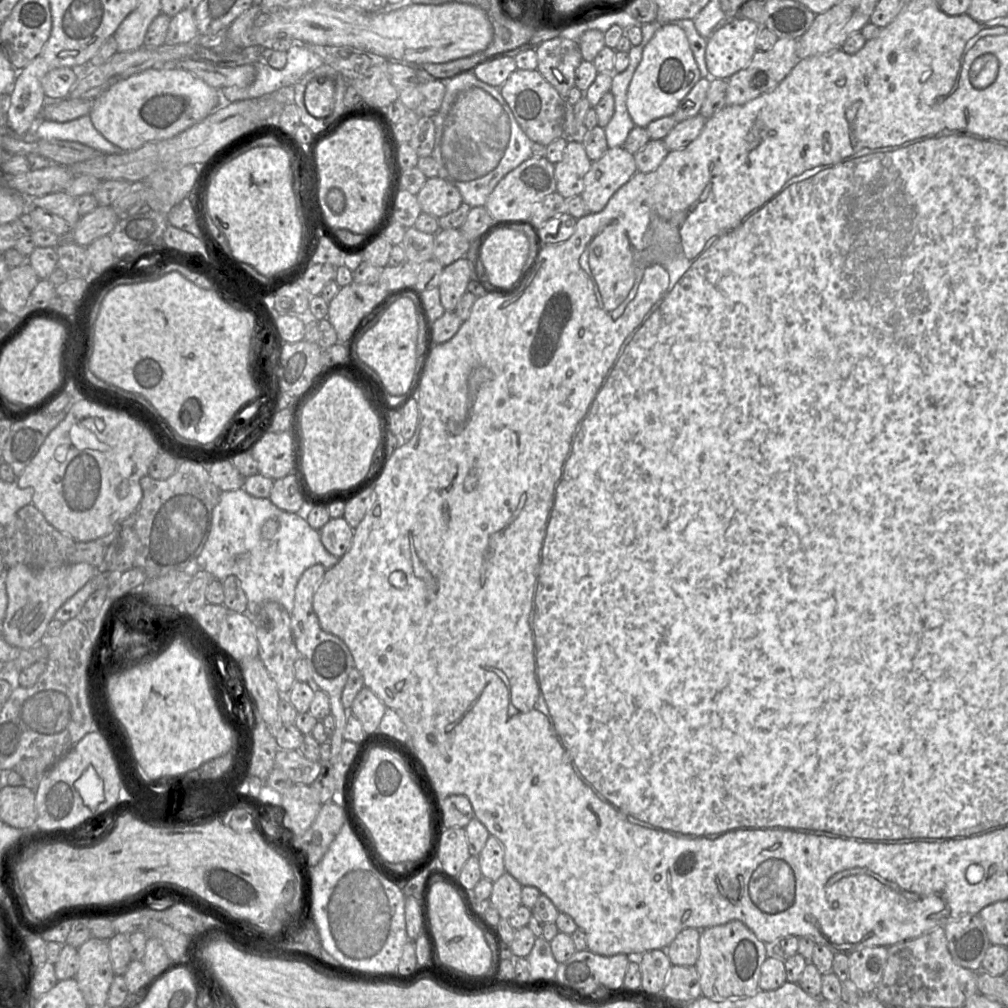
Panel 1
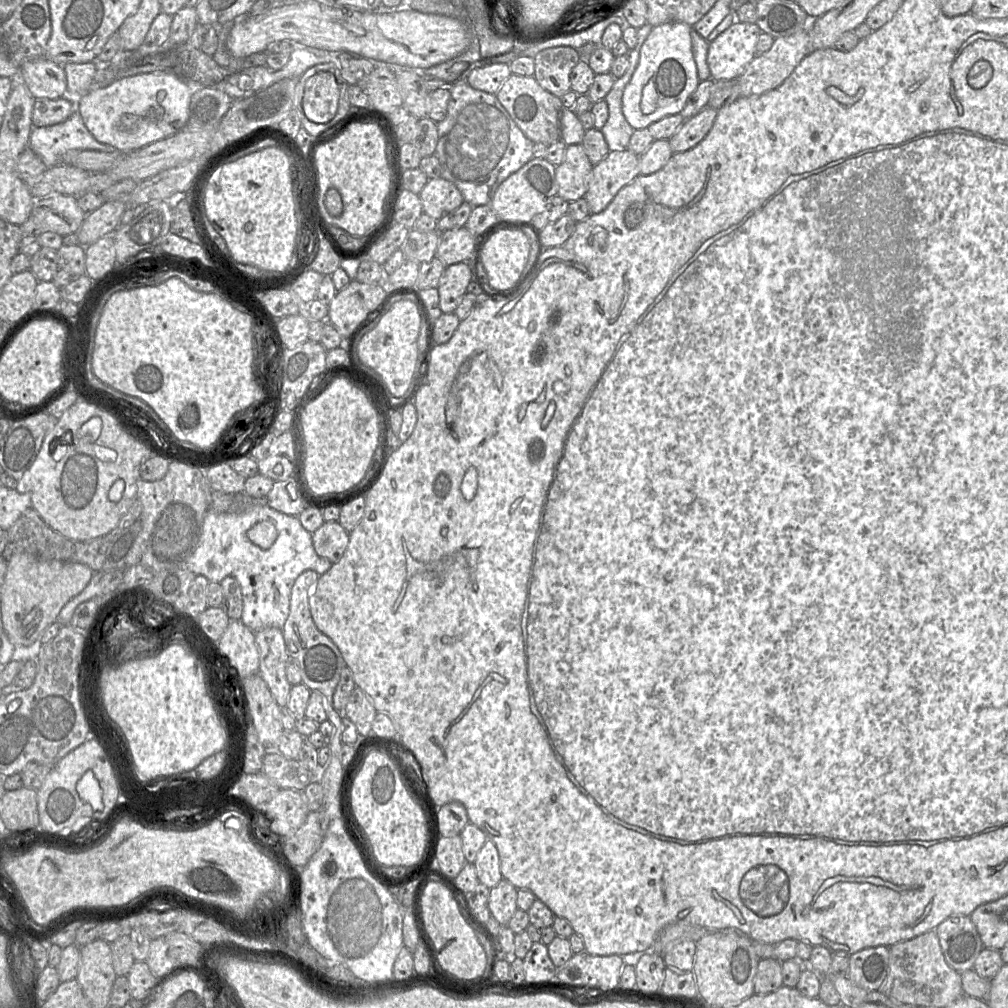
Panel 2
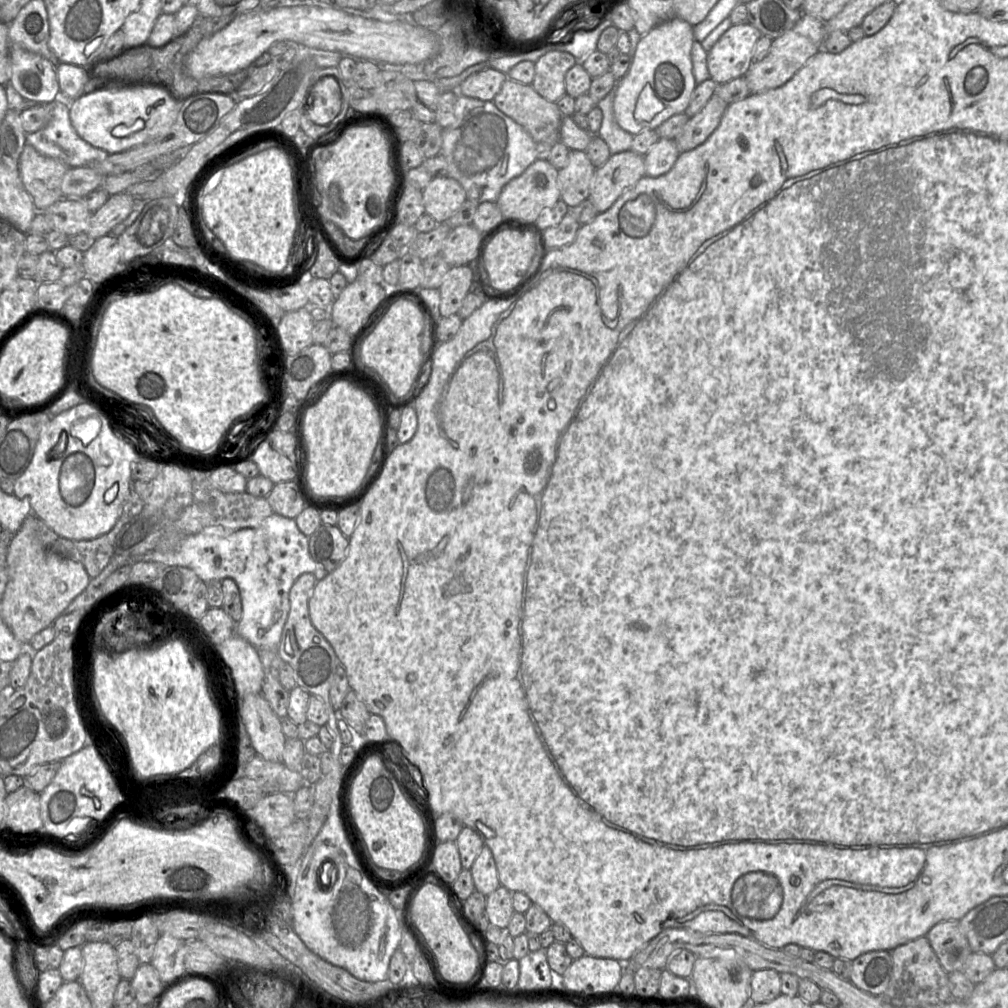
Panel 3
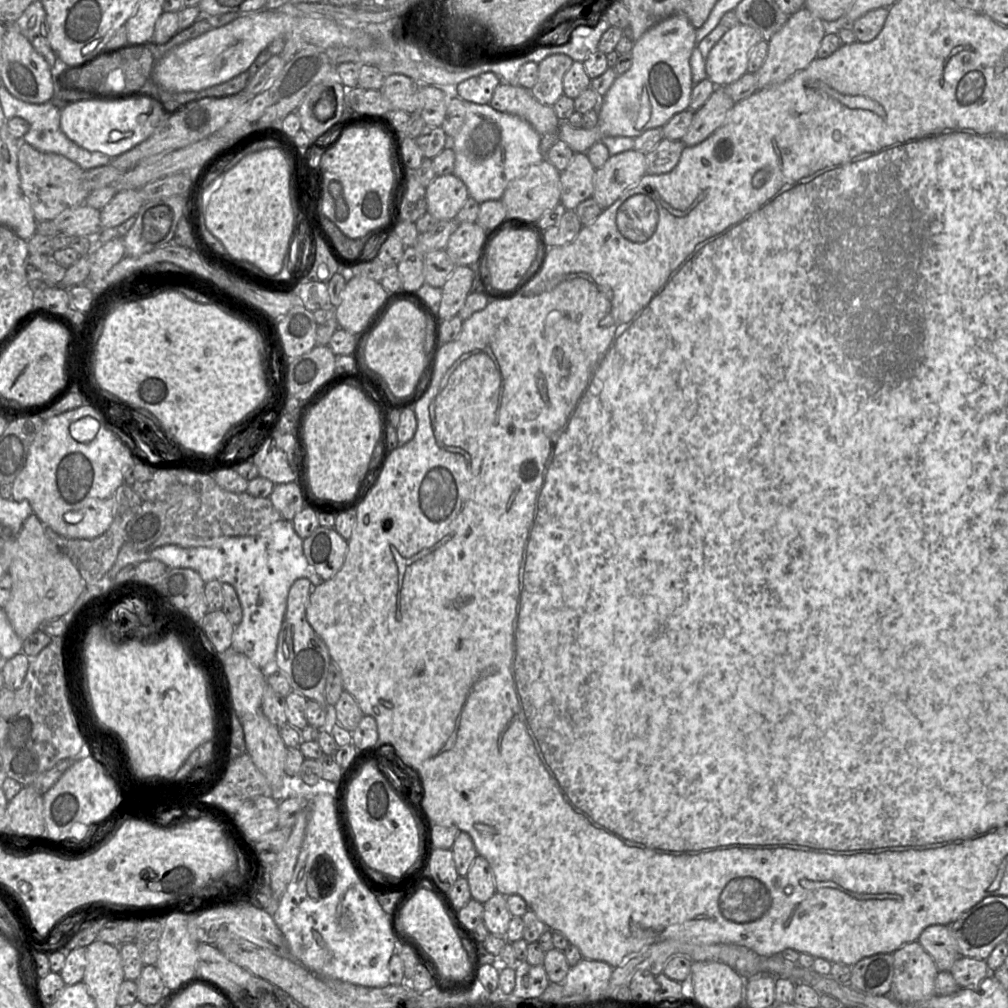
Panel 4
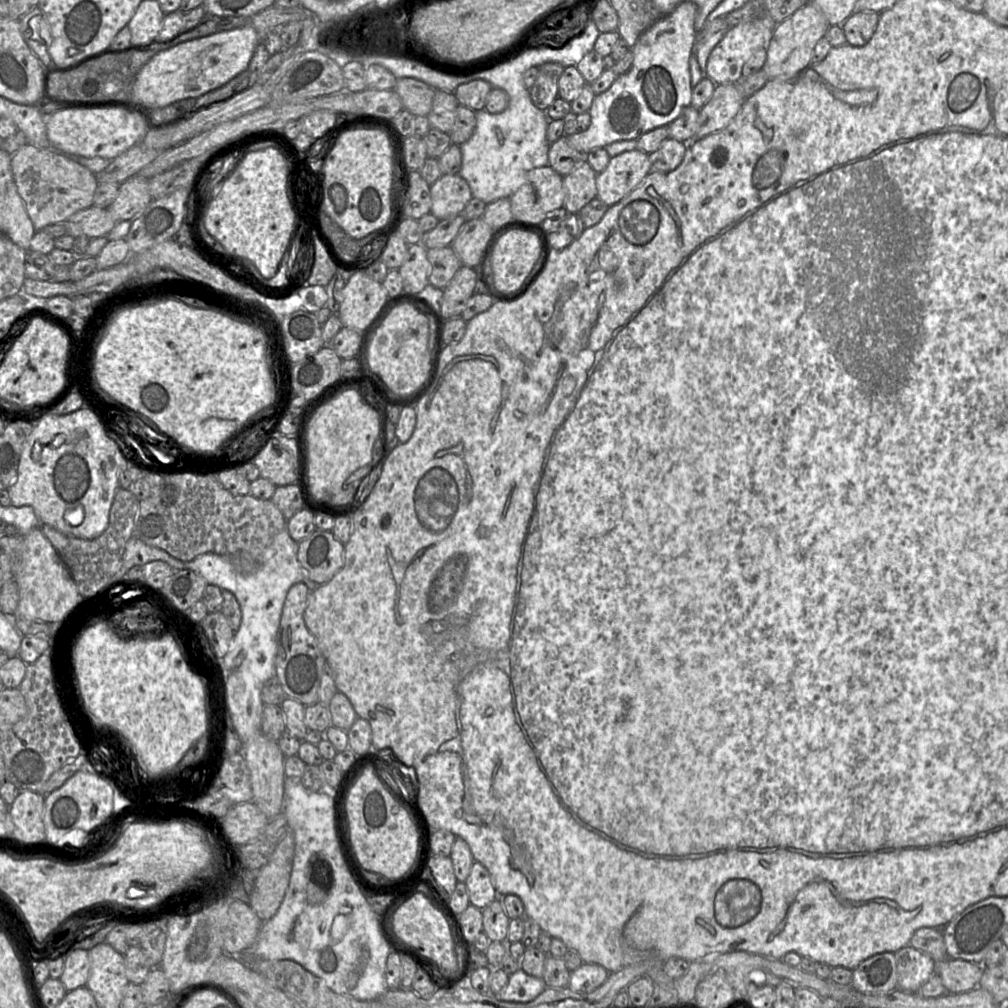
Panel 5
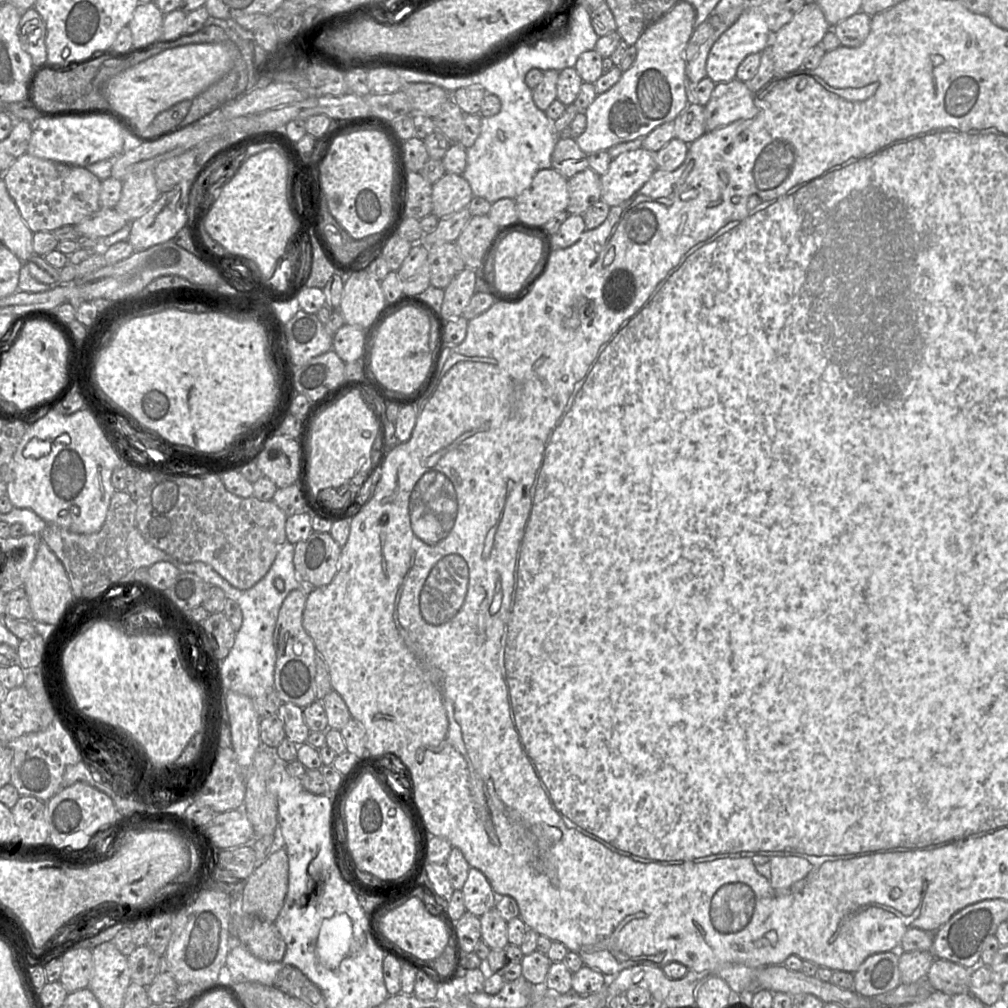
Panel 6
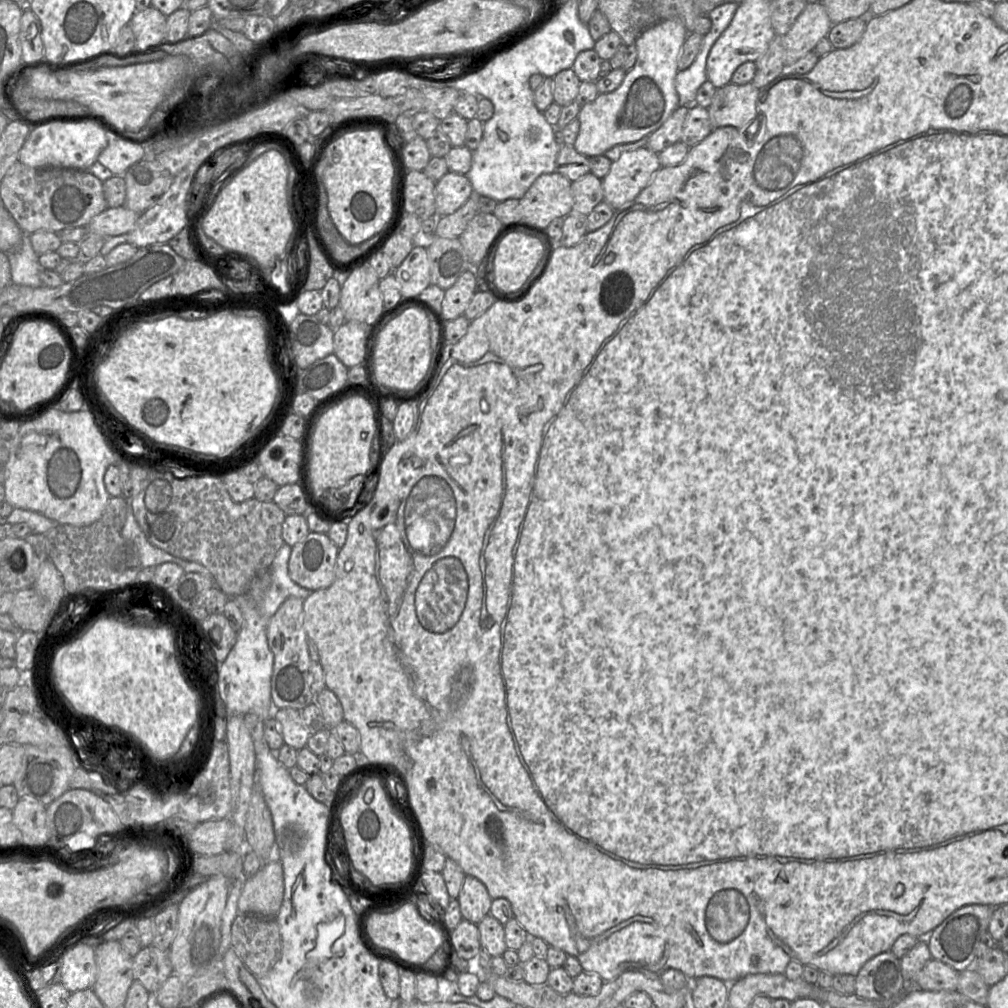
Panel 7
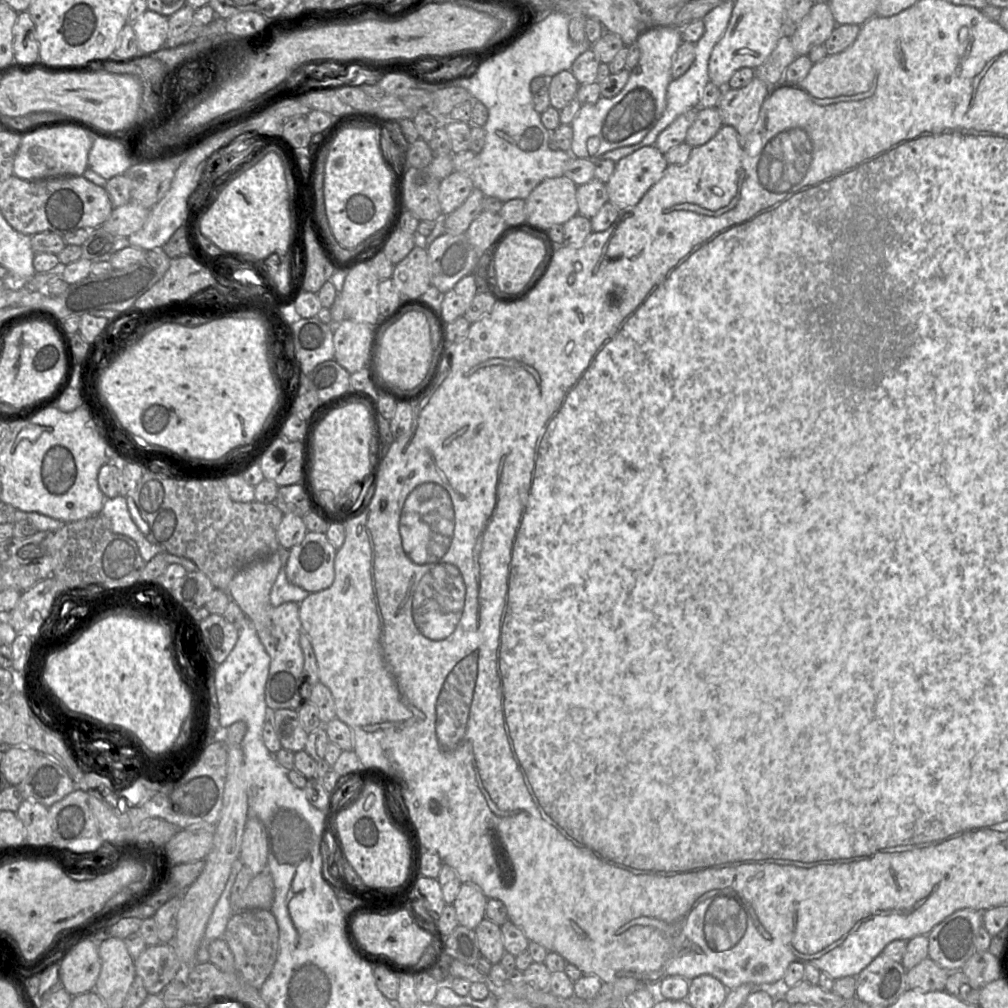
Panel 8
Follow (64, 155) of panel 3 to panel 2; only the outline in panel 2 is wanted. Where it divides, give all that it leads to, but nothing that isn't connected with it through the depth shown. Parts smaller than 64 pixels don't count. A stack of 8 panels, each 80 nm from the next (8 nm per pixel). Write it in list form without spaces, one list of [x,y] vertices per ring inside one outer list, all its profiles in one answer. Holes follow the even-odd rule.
[[[77,110],[59,124],[33,127],[28,147],[41,158],[47,167],[63,164],[64,153],[69,150],[118,151],[108,144],[97,141],[85,126]]]

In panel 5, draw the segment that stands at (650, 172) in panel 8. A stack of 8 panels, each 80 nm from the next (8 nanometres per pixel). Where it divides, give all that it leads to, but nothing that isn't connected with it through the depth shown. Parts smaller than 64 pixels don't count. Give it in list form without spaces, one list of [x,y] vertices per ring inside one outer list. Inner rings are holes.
[[[639,149],[623,152],[615,157],[611,157],[605,170],[597,174],[597,198],[607,206],[618,203],[640,185],[650,171],[649,154]]]

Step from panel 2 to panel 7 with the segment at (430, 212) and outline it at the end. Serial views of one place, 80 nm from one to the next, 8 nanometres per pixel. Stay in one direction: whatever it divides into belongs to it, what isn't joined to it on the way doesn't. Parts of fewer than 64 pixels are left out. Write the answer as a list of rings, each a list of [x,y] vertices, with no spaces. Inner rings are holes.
[[[448,171],[435,184],[436,215],[443,217],[458,210],[474,194],[464,174]]]

